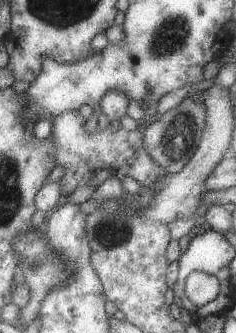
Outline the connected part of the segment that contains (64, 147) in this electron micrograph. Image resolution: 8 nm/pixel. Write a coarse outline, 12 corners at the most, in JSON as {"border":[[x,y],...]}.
{"border":[[79,111],[52,118],[61,194],[113,176],[165,178],[141,128],[87,132]]}

